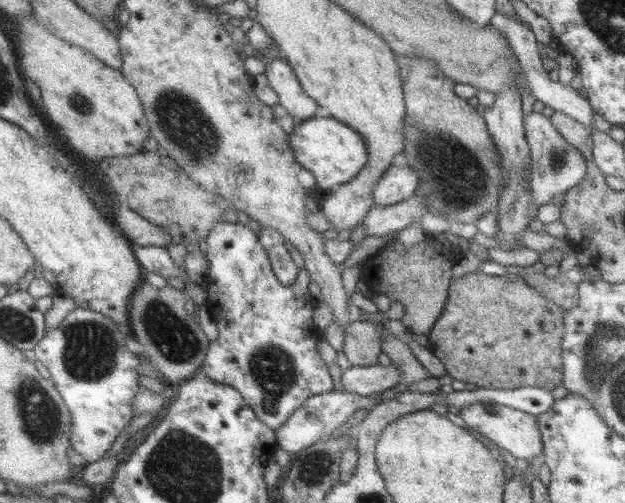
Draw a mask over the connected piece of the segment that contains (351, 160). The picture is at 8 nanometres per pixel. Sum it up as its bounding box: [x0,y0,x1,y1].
[288,116,368,191]

